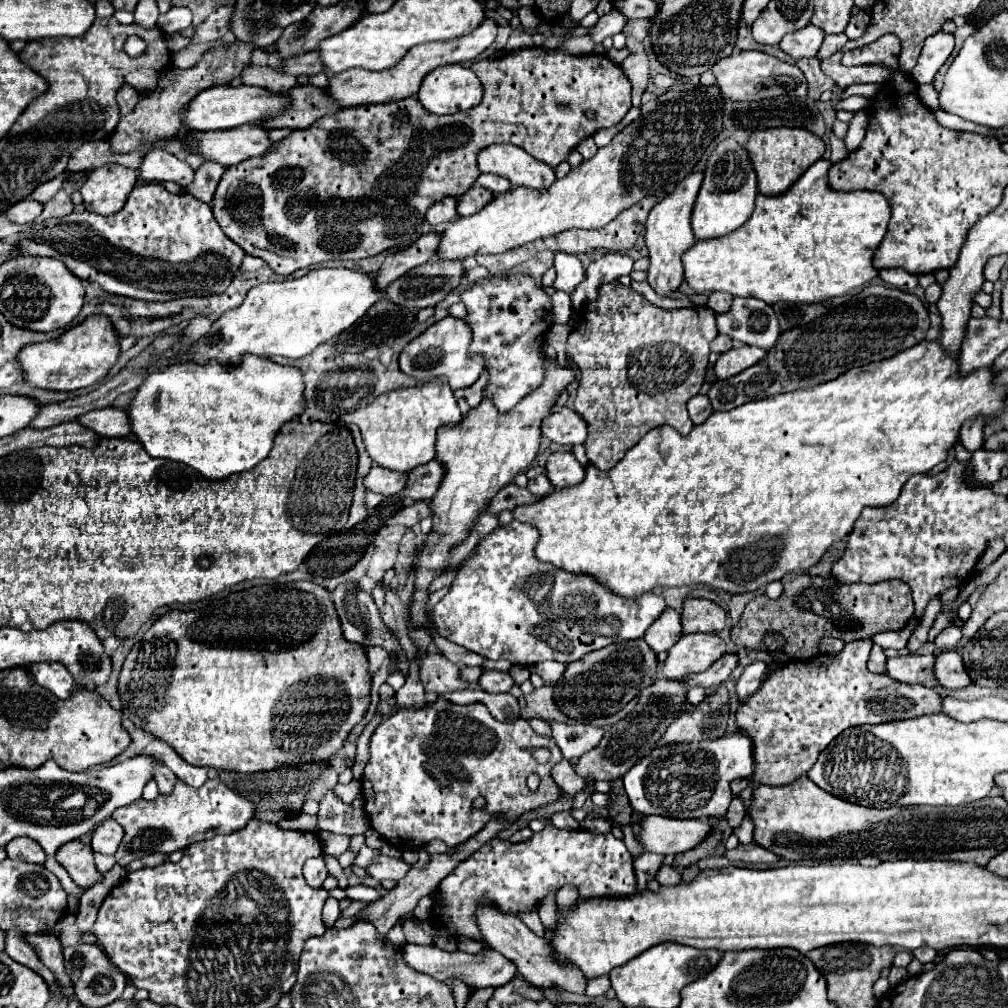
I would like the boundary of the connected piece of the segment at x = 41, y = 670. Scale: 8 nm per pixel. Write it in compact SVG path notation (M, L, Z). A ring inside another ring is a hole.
M32 662L30 664L30 674L34 676L34 682L42 688L48 688L52 694L58 698L66 700L72 696L76 682L72 680L70 672L62 664L52 664L52 662Z

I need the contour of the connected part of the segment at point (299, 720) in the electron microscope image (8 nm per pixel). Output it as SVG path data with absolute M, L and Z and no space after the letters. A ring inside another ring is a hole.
M306 580L306 582L288 582L288 584L260 584L240 592L236 592L236 586L232 586L212 596L206 608L190 610L190 612L170 610L168 614L160 616L146 630L146 634L132 646L118 678L118 692L122 700L124 718L128 718L134 726L170 744L188 764L256 774L256 772L278 770L298 762L328 760L330 756L334 756L346 744L352 728L366 716L370 708L370 674L368 674L368 658L364 646L344 640L340 632L340 620L330 600L330 592L324 586Z

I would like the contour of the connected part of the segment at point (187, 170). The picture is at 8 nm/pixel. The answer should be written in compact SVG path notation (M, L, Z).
M152 148L144 154L138 176L142 182L176 182L180 186L188 186L194 178L194 170L166 148Z

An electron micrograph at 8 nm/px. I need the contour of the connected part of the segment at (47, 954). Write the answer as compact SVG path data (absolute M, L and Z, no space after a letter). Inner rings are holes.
M28 934L28 942L36 948L42 964L54 972L56 976L56 984L60 984L62 994L68 996L70 1000L76 998L74 988L72 988L72 980L64 970L64 958L62 958L62 944L58 942L58 938L50 936L50 934Z

